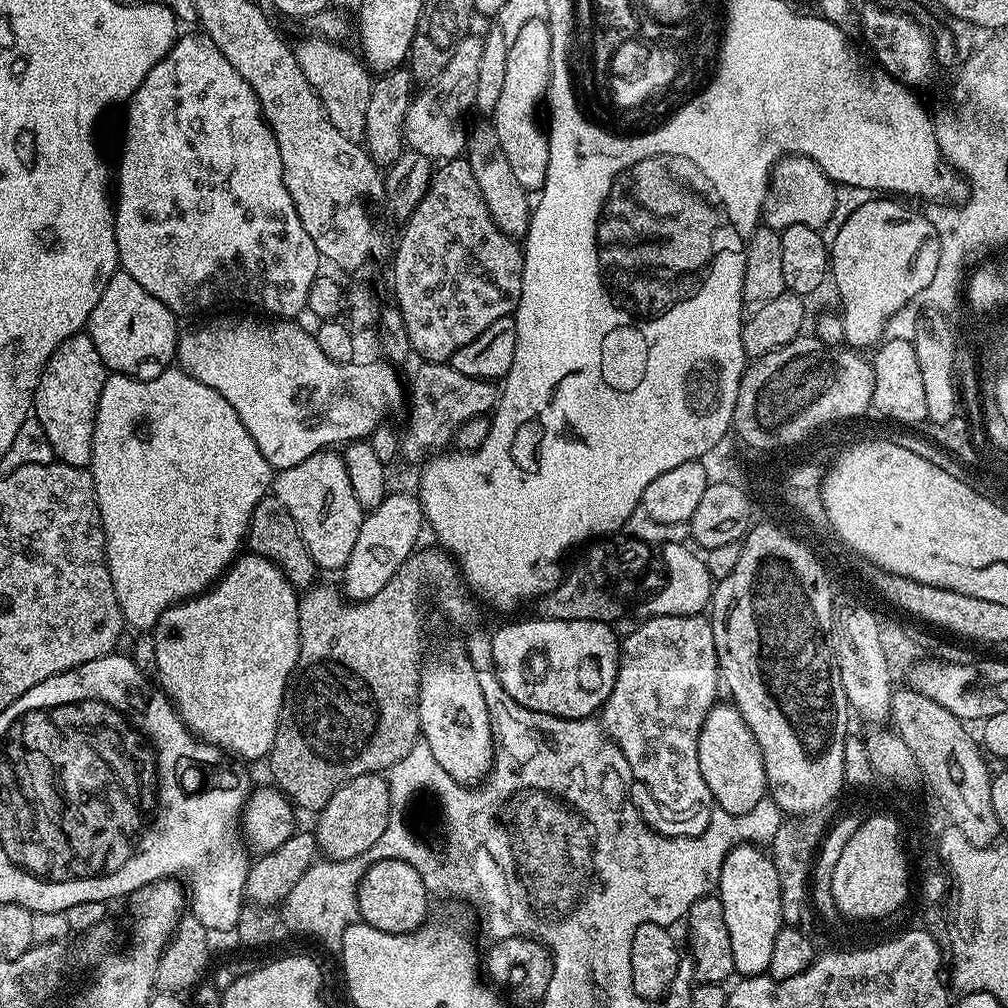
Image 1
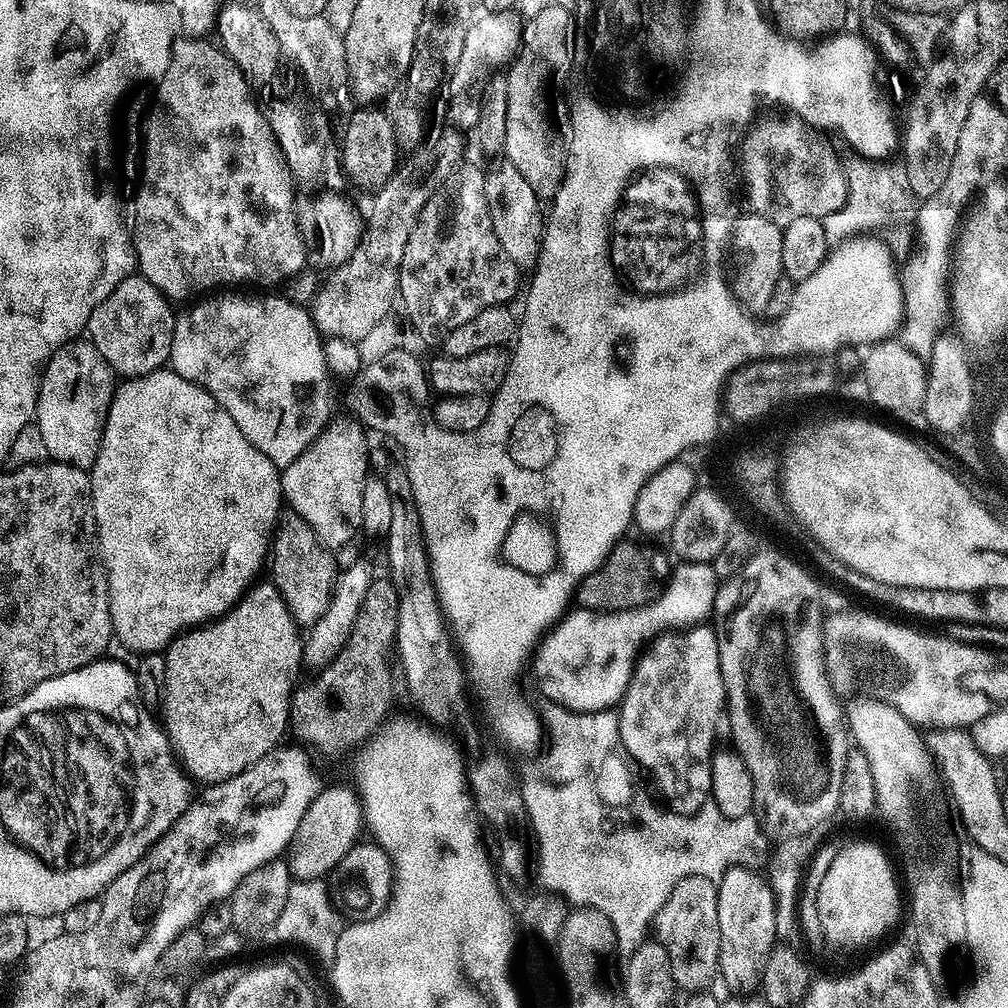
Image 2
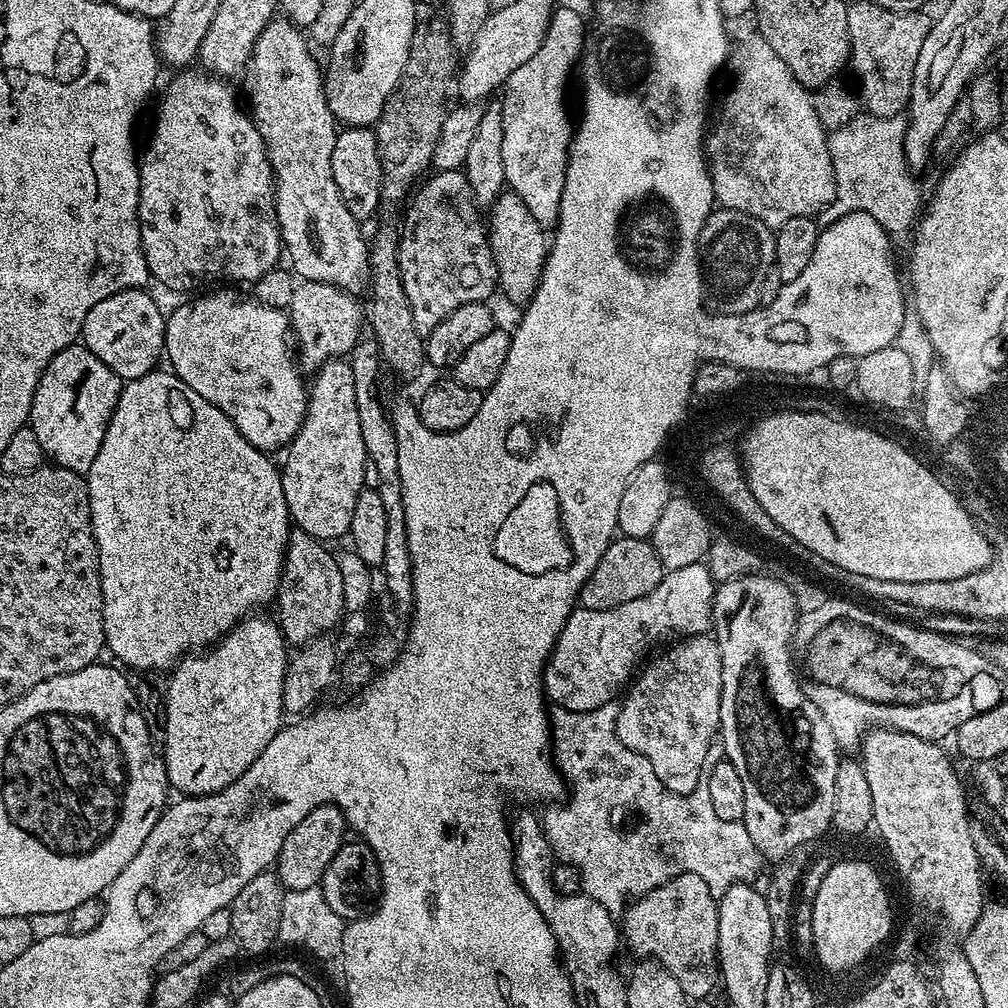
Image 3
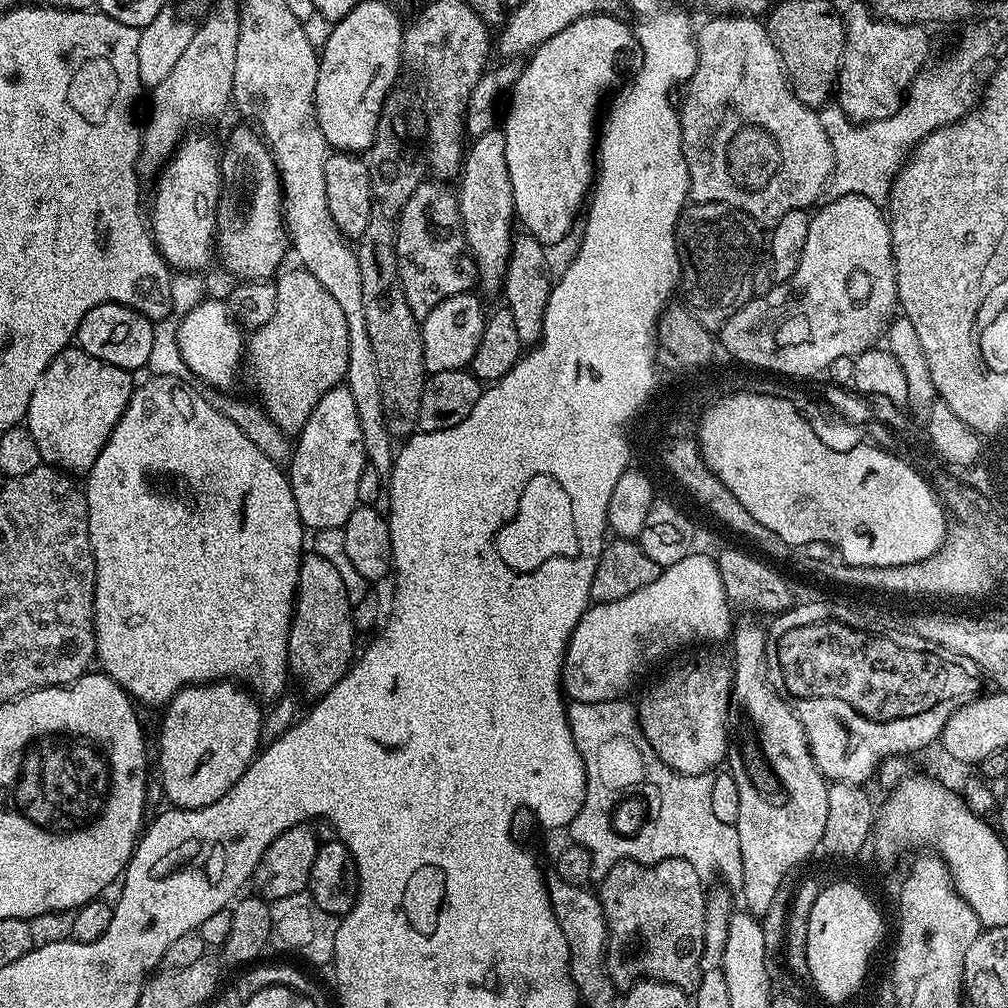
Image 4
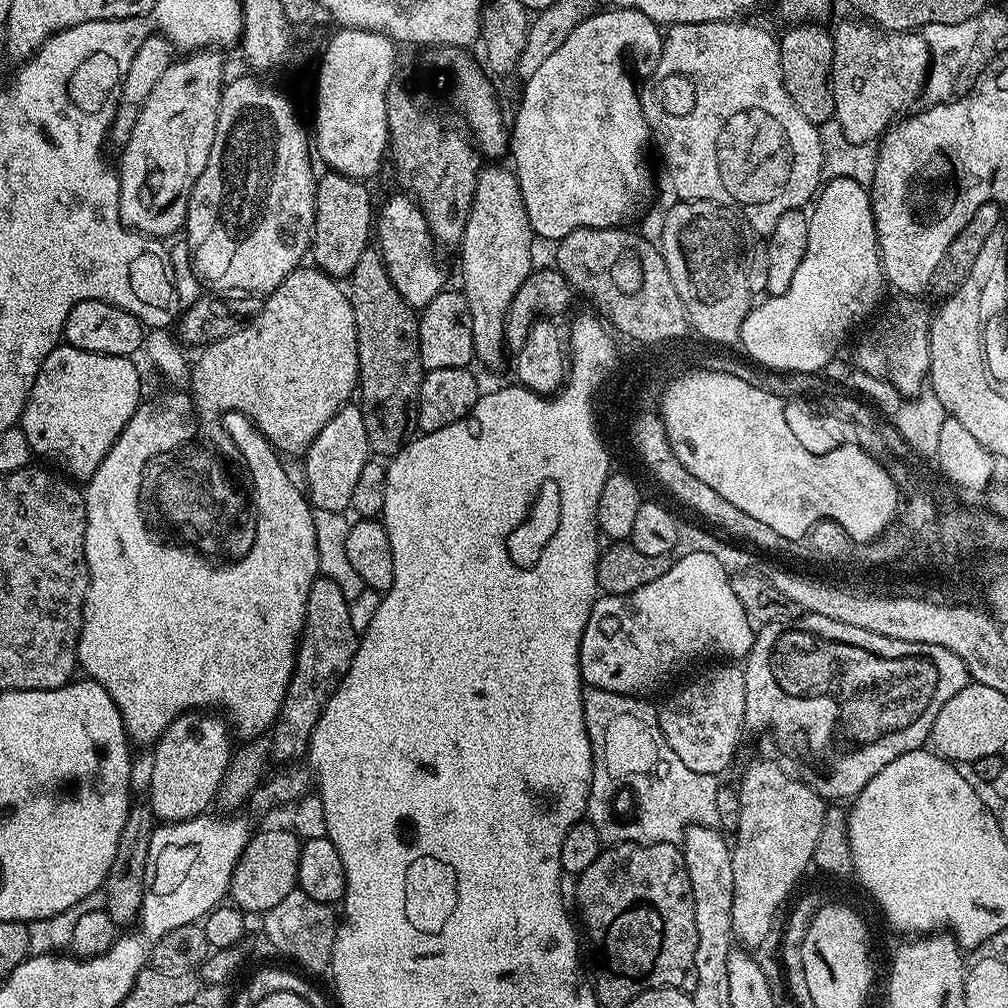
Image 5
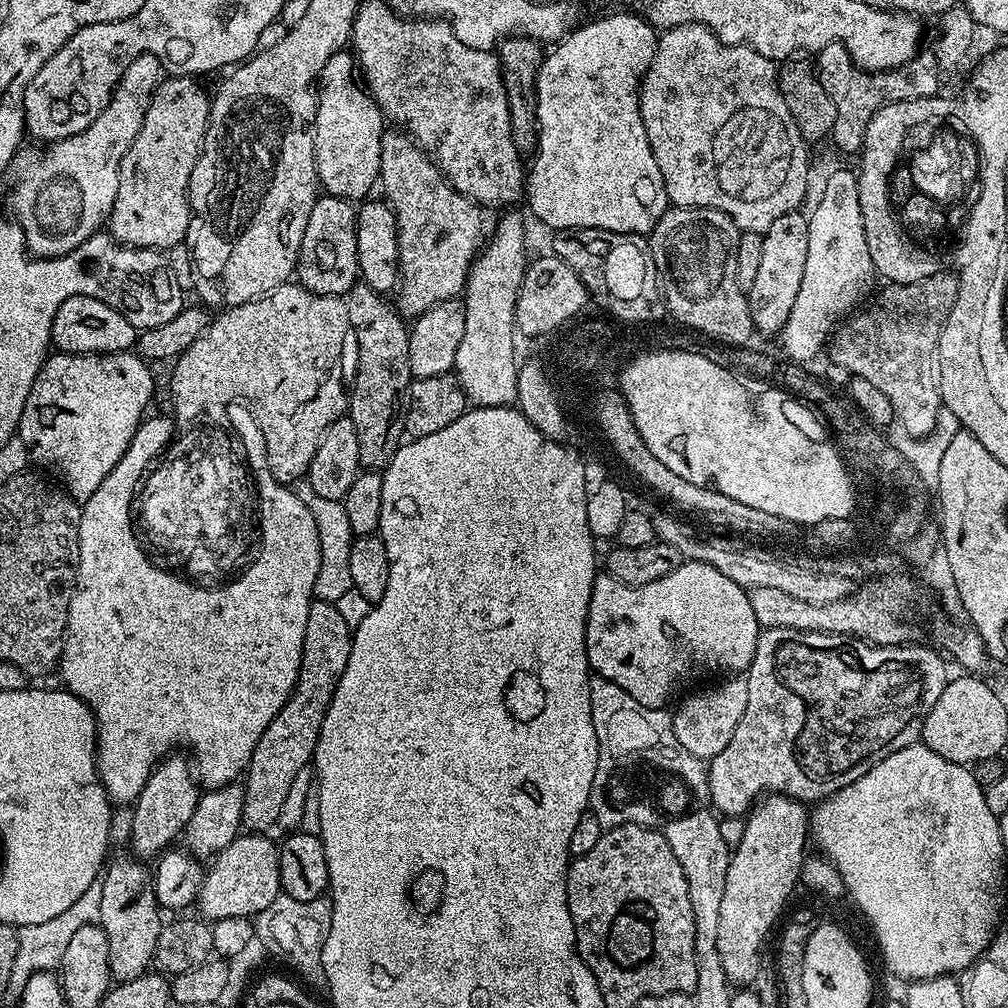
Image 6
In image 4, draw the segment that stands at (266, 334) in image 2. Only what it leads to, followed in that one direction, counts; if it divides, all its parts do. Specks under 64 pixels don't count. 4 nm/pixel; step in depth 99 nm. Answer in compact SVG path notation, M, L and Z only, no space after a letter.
M205 298L180 320L177 330L178 349L193 377L205 380L212 390L228 390L242 372L242 357L246 352L246 336L232 315L229 305L220 300Z

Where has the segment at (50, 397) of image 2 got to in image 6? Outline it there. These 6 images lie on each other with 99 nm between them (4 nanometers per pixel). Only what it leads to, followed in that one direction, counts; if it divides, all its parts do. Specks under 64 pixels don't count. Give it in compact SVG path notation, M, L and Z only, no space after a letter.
M132 350L111 354L57 351L44 361L26 398L18 435L35 463L56 468L63 491L73 500L88 500L126 454L152 400L152 372L147 367L151 368Z

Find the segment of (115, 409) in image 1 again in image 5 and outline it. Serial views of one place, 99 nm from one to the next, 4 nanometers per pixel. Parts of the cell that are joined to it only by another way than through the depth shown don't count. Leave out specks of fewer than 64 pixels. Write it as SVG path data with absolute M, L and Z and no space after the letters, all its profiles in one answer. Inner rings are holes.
M170 391L153 400L145 399L136 407L136 413L130 422L126 422L102 466L98 466L83 489L88 589L84 595L76 662L87 679L101 684L106 694L110 694L133 745L155 745L169 724L197 710L215 710L223 714L237 737L263 736L282 710L296 665L296 649L304 628L310 586L320 572L318 542L314 538L314 509L307 495L287 480L282 461L268 439L241 412L229 412L226 416L229 437L241 450L239 458L252 467L252 473L260 483L260 503L254 507L256 524L251 507L242 498L244 482L240 478L244 478L244 472L223 472L206 478L212 496L204 496L204 512L208 512L208 500L212 500L216 512L208 512L208 524L204 524L204 528L192 524L192 520L188 520L188 524L172 520L172 508L176 508L172 500L184 500L192 484L162 484L158 488L160 492L154 494L154 498L150 496L150 500L158 502L156 506L160 512L136 512L136 504L140 506L136 492L142 492L138 466L149 462L158 450L172 451L172 445L177 445L186 429L185 393ZM208 536L212 536L212 544L204 544ZM224 536L256 536L256 541L248 540L250 550L246 554L228 552L228 540L224 540ZM199 554L228 564L215 568Z

